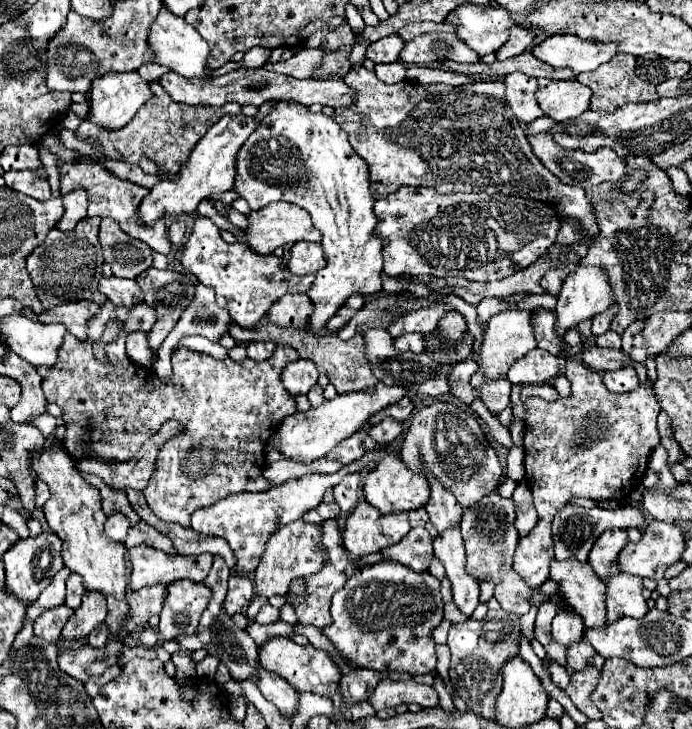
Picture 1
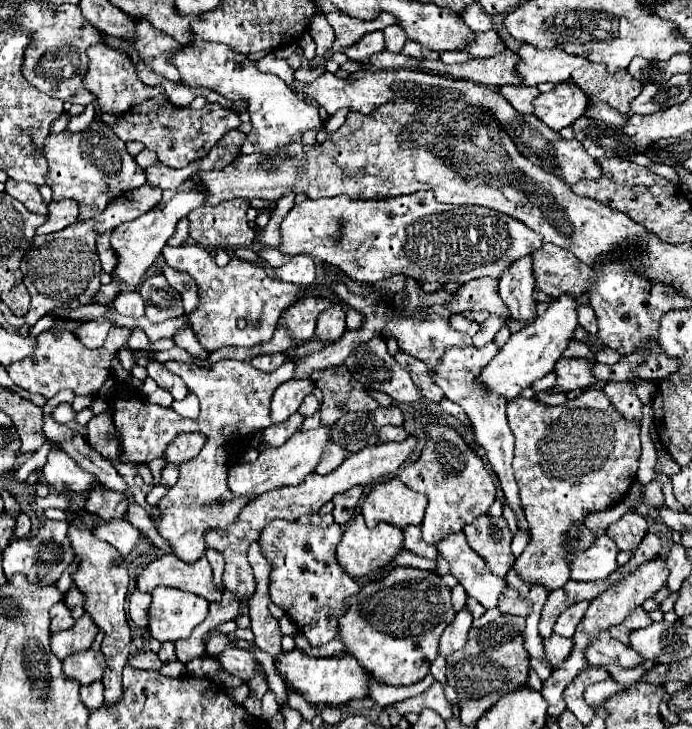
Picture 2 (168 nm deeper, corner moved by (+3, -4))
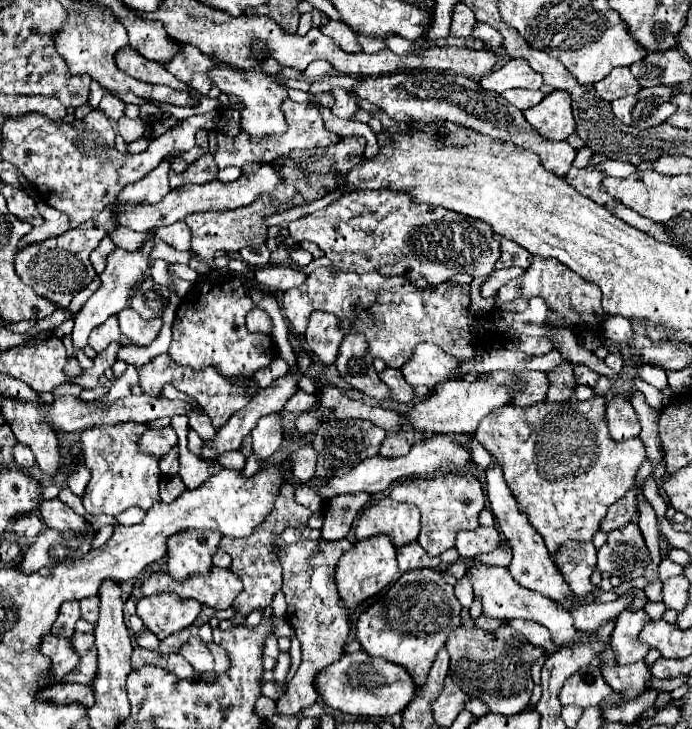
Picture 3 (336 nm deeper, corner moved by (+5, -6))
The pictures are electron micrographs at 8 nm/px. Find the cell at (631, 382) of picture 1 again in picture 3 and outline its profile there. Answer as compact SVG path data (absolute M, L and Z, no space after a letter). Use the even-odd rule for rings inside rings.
M614 395L608 403L606 413L608 413L606 419L610 425L610 435L616 441L624 441L624 439L640 435L640 421L626 395Z

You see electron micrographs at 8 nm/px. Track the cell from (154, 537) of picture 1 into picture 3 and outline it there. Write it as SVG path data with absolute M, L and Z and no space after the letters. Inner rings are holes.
M60 499L42 501L40 517L46 521L48 527L58 531L86 531L88 527L92 527L90 521L86 521L82 515L76 515Z

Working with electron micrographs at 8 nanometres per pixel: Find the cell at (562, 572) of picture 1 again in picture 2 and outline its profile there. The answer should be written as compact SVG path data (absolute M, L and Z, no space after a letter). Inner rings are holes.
M604 633L600 635L600 639L596 639L596 643L592 643L592 647L588 647L588 663L590 665L612 663L612 665L630 669L630 667L642 665L644 657L636 653L632 647L626 647L620 641L612 639L608 633Z

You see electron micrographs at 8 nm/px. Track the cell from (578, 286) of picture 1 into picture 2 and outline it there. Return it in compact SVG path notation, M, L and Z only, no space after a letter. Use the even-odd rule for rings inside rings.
M562 295L554 303L550 303L548 311L538 317L532 325L524 327L522 331L514 333L510 341L502 347L502 351L480 371L478 383L482 383L488 391L494 391L506 401L512 401L520 395L522 389L532 387L536 379L542 379L554 369L556 359L562 357L568 341L572 339L572 333L578 325L578 315L576 315L576 301L572 297Z

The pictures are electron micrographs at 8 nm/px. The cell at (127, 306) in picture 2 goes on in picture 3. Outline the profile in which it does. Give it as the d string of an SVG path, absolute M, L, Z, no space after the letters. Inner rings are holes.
M132 307L122 309L122 313L118 313L118 321L120 321L120 331L134 343L134 345L150 345L160 327L152 327L150 321L144 321Z

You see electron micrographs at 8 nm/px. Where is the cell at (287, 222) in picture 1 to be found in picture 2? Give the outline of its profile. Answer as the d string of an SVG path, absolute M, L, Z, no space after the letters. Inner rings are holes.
M418 191L392 199L352 199L348 195L328 199L328 247L324 247L324 199L306 199L302 205L292 207L282 221L280 231L282 253L308 253L318 261L326 261L338 267L350 279L360 283L376 283L392 275L410 275L418 283L468 283L486 275L500 279L502 271L506 271L510 263L524 255L532 255L536 249L542 247L540 235L528 231L524 223L516 223L516 219L500 215L498 211L488 211L486 207L448 207L444 203L438 203L430 191Z

